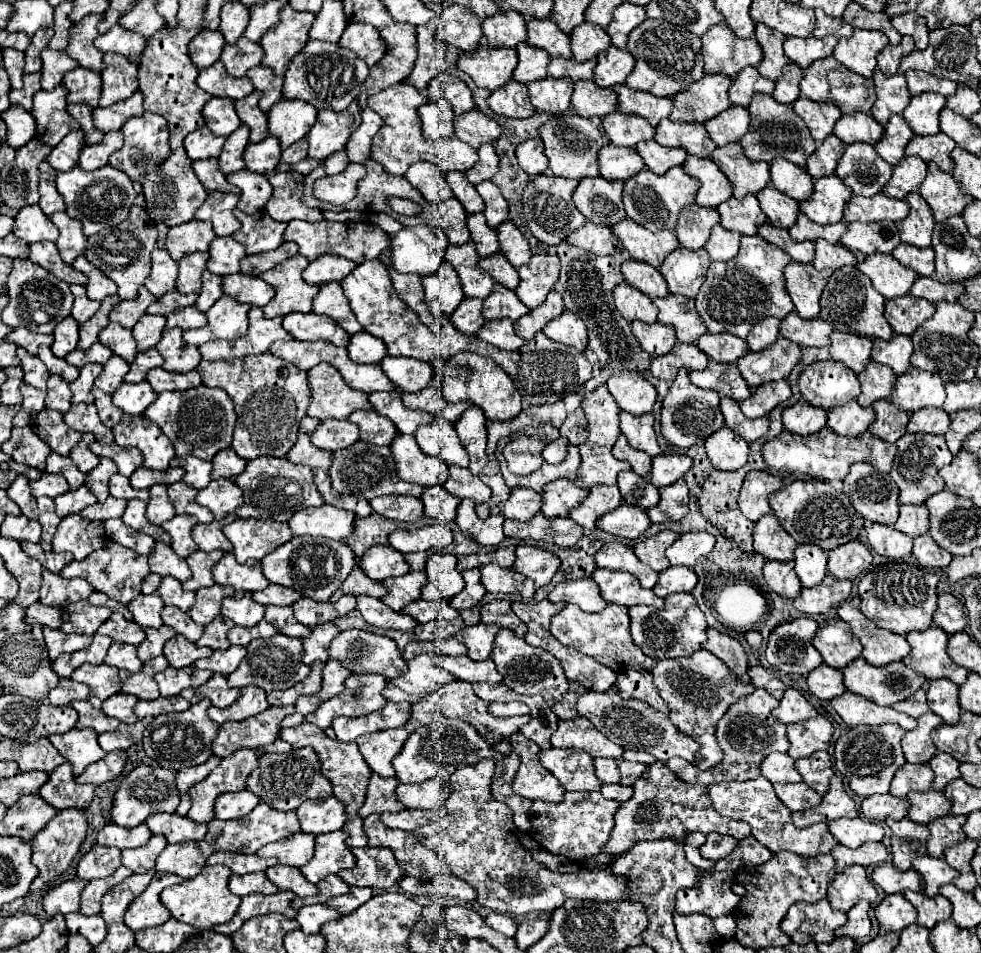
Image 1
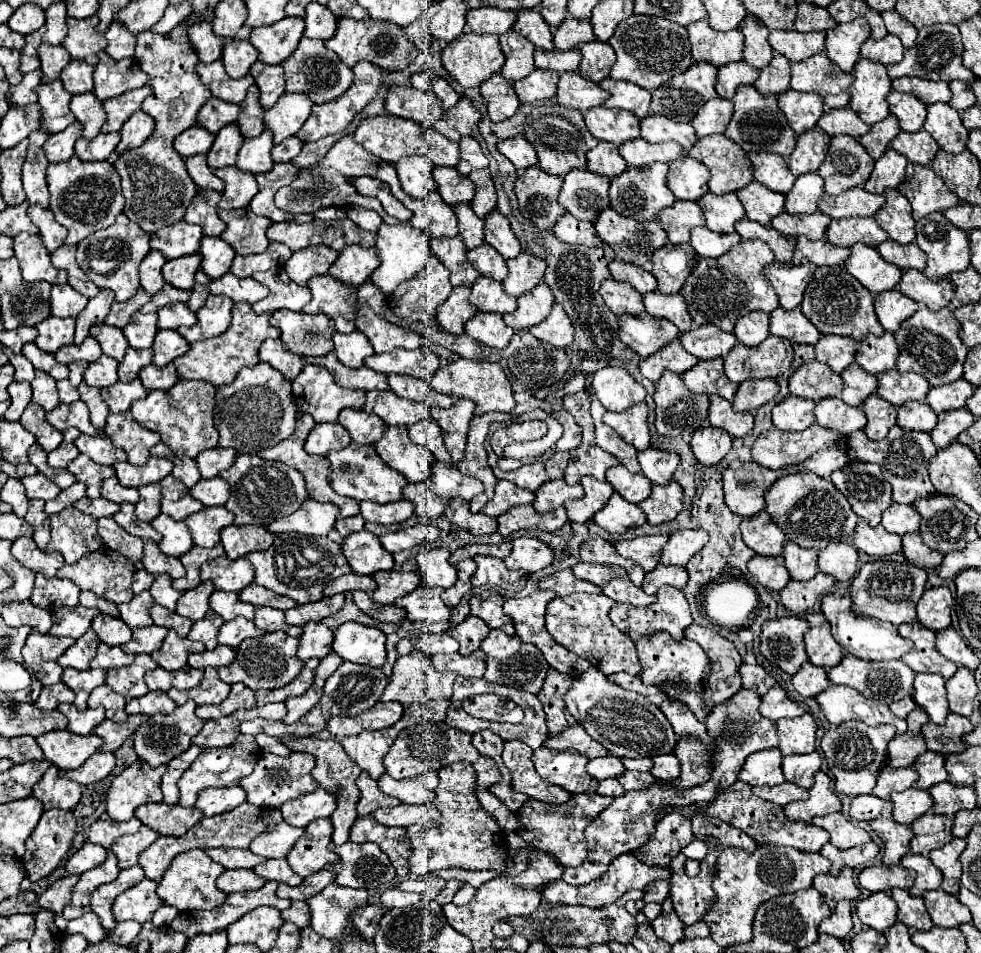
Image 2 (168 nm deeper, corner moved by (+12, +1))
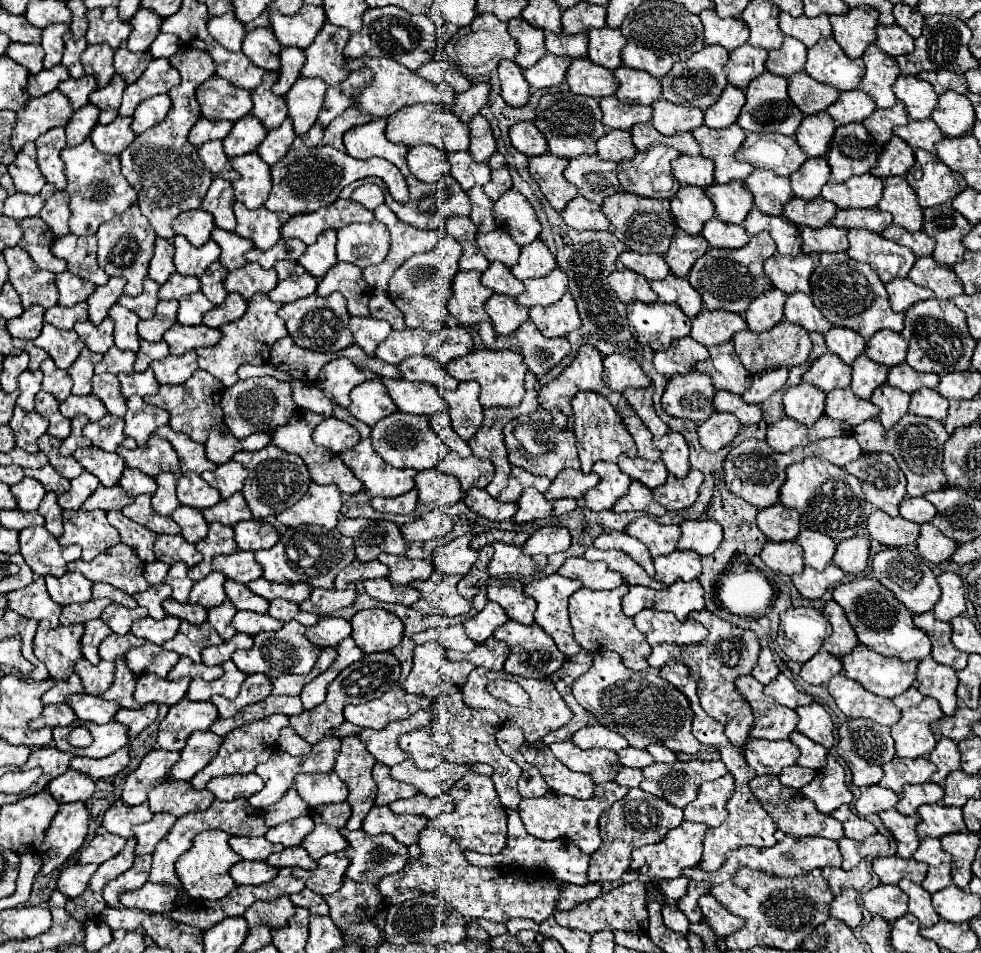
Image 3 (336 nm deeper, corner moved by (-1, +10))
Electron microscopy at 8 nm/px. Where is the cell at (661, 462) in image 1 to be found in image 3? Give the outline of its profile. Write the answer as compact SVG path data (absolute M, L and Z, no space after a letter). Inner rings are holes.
M669 432L655 438L655 446L659 446L661 460L665 462L667 470L677 478L685 478L689 472L689 446L685 438L679 432Z

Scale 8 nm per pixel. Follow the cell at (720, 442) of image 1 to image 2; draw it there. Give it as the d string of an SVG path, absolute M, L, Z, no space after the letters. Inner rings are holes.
M700 427L690 439L690 447L702 465L716 465L730 451L732 439L716 427Z

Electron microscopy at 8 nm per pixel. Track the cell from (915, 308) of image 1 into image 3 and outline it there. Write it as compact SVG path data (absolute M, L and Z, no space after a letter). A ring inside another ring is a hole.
M895 278L885 288L889 292L889 300L895 312L907 312L913 304L933 296L933 292L927 292L927 288L913 284L909 278Z

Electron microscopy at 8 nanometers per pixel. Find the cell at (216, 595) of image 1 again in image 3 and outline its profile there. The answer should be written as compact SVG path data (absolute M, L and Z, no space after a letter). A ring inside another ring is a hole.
M211 572L207 578L193 584L193 590L189 594L189 602L201 604L203 608L219 606L225 600L223 582L225 582L225 576L221 572Z

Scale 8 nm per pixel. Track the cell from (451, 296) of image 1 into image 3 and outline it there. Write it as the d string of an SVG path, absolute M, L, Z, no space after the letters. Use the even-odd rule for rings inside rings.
M445 236L433 252L411 256L403 266L395 270L395 274L389 280L387 294L391 296L395 306L405 314L407 328L421 328L427 332L441 330L441 326L449 316L447 302L451 296L451 282L459 272L459 266L457 266L459 256L461 256L461 248L457 240L451 236Z

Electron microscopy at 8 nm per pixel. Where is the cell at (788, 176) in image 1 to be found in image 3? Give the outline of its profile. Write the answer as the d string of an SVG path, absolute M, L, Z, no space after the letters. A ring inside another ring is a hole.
M747 134L739 156L755 168L773 170L777 176L791 176L807 160L797 142L783 134Z

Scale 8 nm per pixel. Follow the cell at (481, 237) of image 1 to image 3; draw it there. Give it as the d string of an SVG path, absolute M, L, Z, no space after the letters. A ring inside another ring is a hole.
M475 186L467 192L469 200L471 200L471 214L469 218L473 220L473 224L477 226L479 232L491 232L495 230L495 220L493 220L493 202L489 200L489 196L483 192L481 186Z

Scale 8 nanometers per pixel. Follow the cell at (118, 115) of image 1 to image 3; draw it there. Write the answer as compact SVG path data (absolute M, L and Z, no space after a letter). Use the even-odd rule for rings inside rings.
M159 58L159 60L151 60L147 70L143 72L143 76L135 82L129 84L123 92L123 104L119 108L119 116L133 116L135 108L145 100L151 98L155 94L165 94L169 92L173 86L177 86L181 82L179 72L169 64L167 58Z

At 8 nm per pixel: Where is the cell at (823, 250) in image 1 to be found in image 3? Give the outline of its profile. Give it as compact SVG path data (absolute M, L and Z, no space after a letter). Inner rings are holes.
M831 224L813 230L813 228L803 228L801 230L803 254L823 254L823 252L847 252L849 240L847 240L847 230L835 228Z

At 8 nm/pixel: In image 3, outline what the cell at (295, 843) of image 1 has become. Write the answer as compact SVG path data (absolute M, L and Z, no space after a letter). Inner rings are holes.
M299 816L295 820L289 820L289 822L283 822L279 826L273 826L265 838L269 842L279 842L283 844L285 848L287 846L299 846L301 840L313 830L313 820L311 816Z

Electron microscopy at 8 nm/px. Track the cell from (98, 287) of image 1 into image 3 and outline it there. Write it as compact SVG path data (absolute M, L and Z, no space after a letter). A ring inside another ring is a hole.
M67 234L65 238L57 238L51 246L51 252L57 258L63 258L69 264L69 272L73 272L75 276L93 282L95 286L103 286L107 284L109 276L97 266L97 238L95 236L75 236L75 234Z

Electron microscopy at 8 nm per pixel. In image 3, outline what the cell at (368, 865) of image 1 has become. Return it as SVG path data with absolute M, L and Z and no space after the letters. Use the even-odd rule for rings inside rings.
M343 828L343 836L349 848L341 856L351 860L345 874L355 882L379 884L383 876L399 872L407 864L407 848L399 846L391 834L369 836L363 830L351 832Z

